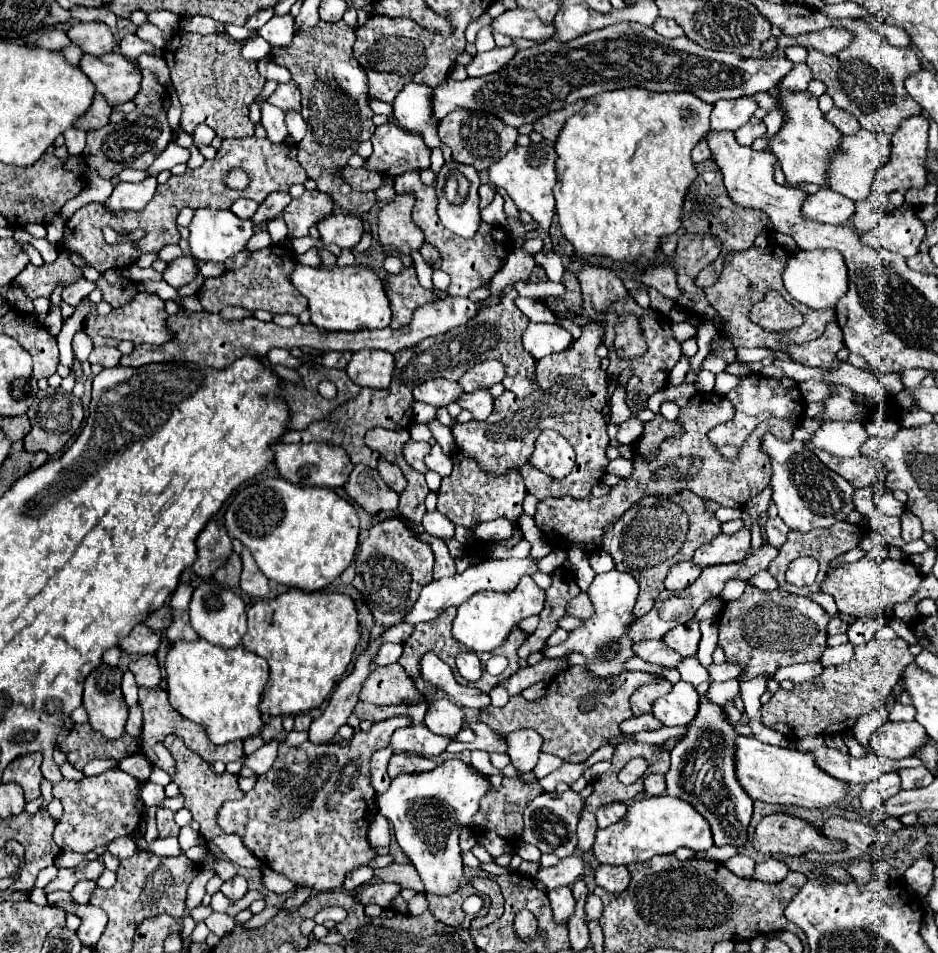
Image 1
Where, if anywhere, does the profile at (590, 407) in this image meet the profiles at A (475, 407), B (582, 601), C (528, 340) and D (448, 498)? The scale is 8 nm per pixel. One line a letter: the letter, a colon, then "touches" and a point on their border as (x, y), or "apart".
A: touches (489, 414)
B: apart
C: touches (554, 352)
D: touches (494, 475)

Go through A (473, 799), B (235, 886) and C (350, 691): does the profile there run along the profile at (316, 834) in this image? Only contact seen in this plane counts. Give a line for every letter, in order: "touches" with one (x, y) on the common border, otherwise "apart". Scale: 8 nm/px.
A: touches (376, 804)
B: apart
C: touches (319, 744)

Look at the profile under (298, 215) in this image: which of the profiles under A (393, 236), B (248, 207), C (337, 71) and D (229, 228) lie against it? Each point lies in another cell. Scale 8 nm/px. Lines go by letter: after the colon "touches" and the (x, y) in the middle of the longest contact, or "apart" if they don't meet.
A: apart
B: apart
C: touches (327, 193)
D: apart

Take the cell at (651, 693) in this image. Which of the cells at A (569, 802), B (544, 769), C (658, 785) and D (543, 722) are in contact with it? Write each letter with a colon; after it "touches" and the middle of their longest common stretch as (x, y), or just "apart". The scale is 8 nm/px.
A: apart
B: apart
C: apart
D: touches (644, 685)

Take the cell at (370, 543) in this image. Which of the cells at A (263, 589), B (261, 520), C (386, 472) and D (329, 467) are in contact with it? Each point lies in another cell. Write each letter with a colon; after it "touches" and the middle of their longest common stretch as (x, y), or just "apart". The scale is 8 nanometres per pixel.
A: apart
B: touches (356, 553)
C: apart
D: apart

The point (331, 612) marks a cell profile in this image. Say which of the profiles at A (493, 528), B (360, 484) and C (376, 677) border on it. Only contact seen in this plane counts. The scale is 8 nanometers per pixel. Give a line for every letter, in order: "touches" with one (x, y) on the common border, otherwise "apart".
A: apart
B: apart
C: apart

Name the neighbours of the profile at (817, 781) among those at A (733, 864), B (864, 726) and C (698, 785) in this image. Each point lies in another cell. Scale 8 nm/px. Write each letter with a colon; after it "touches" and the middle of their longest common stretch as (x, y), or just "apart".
A: apart
B: apart
C: touches (736, 773)

